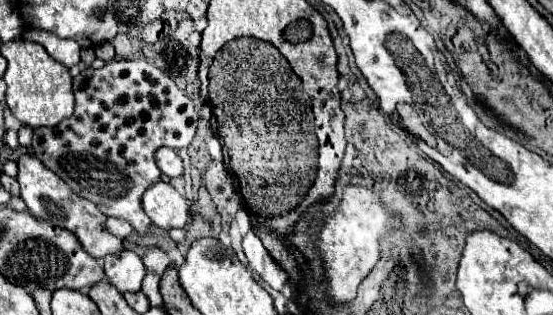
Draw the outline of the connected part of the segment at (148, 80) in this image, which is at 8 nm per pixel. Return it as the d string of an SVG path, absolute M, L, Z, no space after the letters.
M113 60L103 68L87 68L73 78L75 112L61 120L55 128L39 128L33 132L35 156L55 174L59 174L75 194L87 198L103 210L105 216L127 220L141 236L149 234L151 220L143 212L143 192L161 180L161 172L155 164L155 150L161 146L179 150L187 148L197 130L197 112L193 102L175 86L175 82L163 74L157 66L145 60Z

